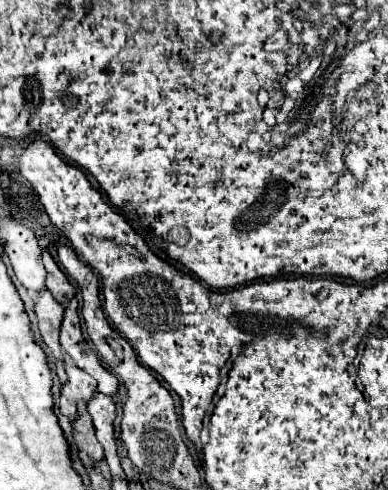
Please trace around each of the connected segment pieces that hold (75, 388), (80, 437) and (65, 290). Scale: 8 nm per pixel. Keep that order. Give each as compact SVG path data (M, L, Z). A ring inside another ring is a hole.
M72 363L70 367L66 367L66 373L68 373L68 383L62 387L60 393L60 411L72 421L76 419L76 403L88 401L96 393L96 381Z
M78 403L78 421L74 425L74 441L78 447L78 457L92 469L96 463L104 461L104 451L96 439L96 429L92 427L92 417L88 415L86 403Z
M44 251L42 257L44 257L44 267L46 267L46 271L48 271L46 289L52 293L52 297L54 297L62 307L66 307L66 305L72 301L76 289L72 287L72 283L68 281L68 277L64 277L64 273L60 271L60 267L56 265L56 261L52 259L52 255L50 255L48 251Z

